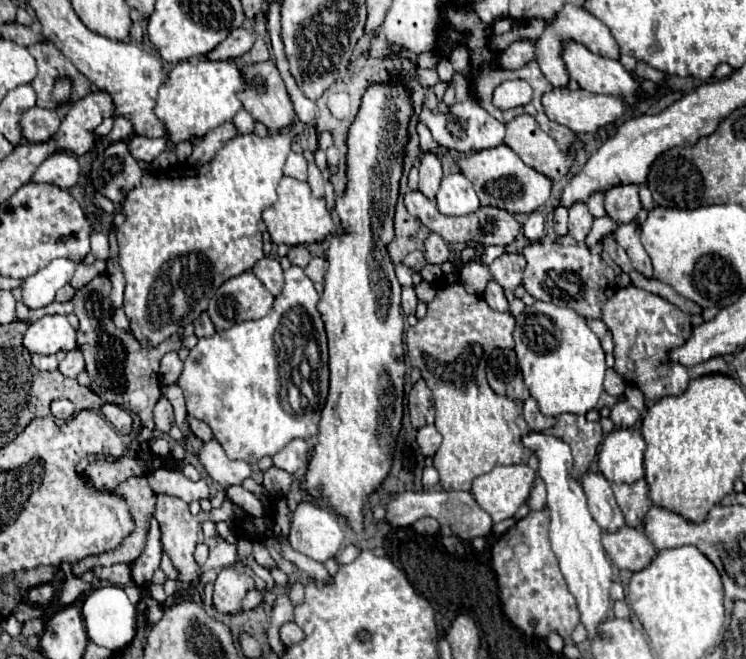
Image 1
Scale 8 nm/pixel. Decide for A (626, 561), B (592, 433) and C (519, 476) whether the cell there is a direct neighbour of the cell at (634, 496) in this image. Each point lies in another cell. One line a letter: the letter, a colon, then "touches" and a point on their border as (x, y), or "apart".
A: touches (633, 526)
B: apart
C: apart

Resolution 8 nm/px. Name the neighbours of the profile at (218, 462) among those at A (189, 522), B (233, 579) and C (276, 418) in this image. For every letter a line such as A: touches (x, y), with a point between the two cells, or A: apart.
A: apart
B: apart
C: touches (228, 455)

